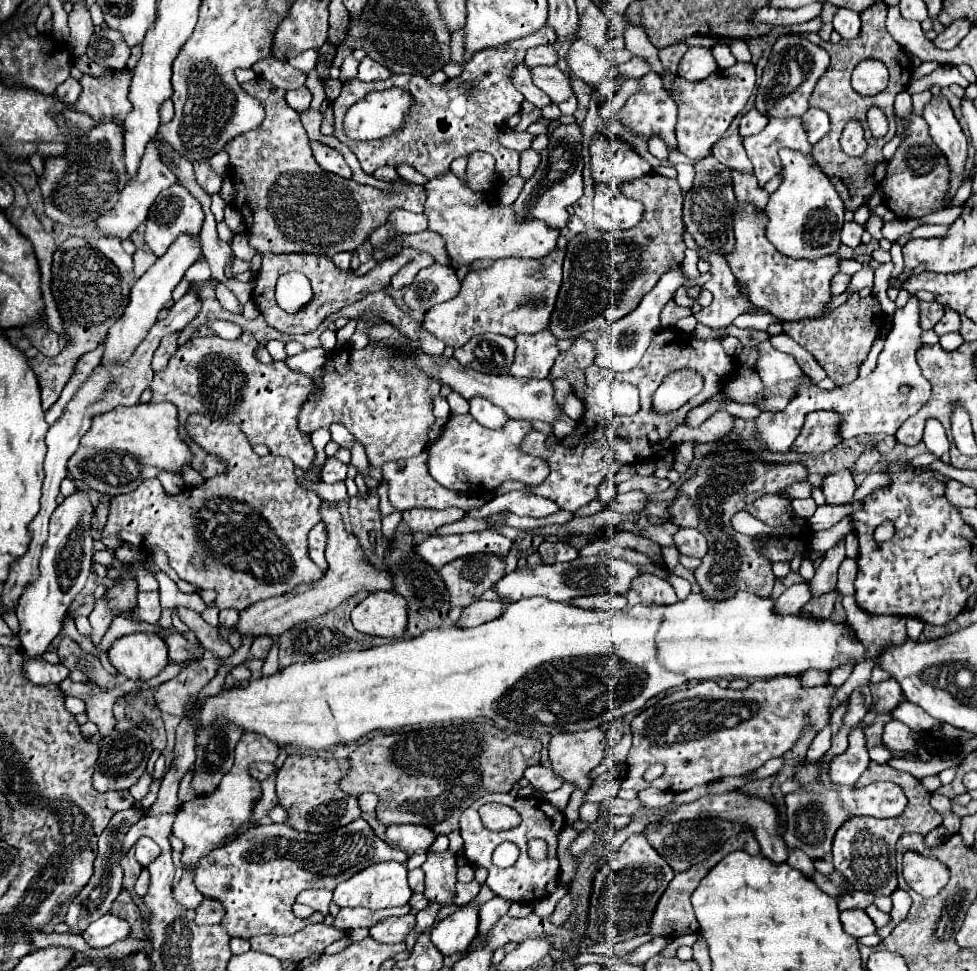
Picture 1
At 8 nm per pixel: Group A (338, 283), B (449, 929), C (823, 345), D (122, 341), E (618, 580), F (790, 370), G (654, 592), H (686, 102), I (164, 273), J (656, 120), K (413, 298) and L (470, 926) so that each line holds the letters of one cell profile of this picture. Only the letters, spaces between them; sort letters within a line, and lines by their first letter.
A
B L
C
D I
E
F
G
H
J
K

